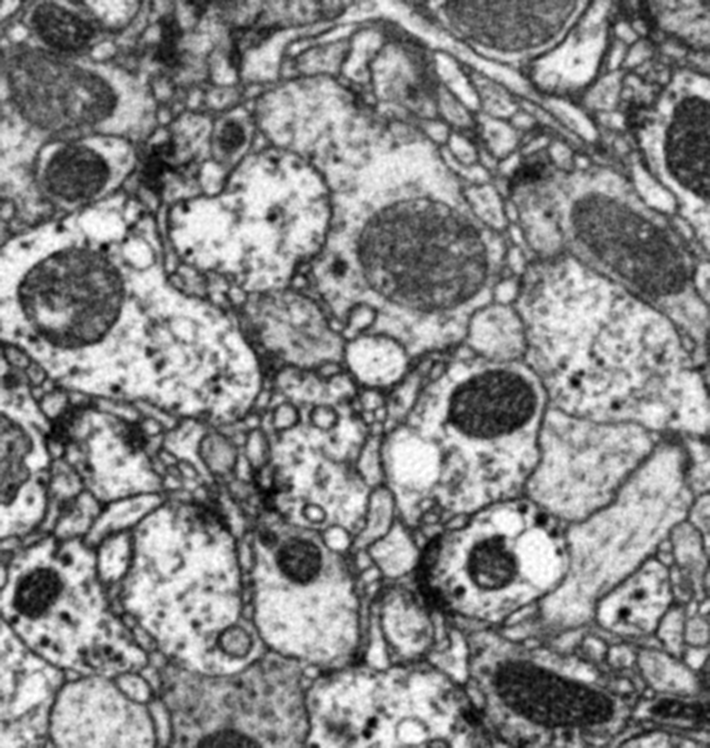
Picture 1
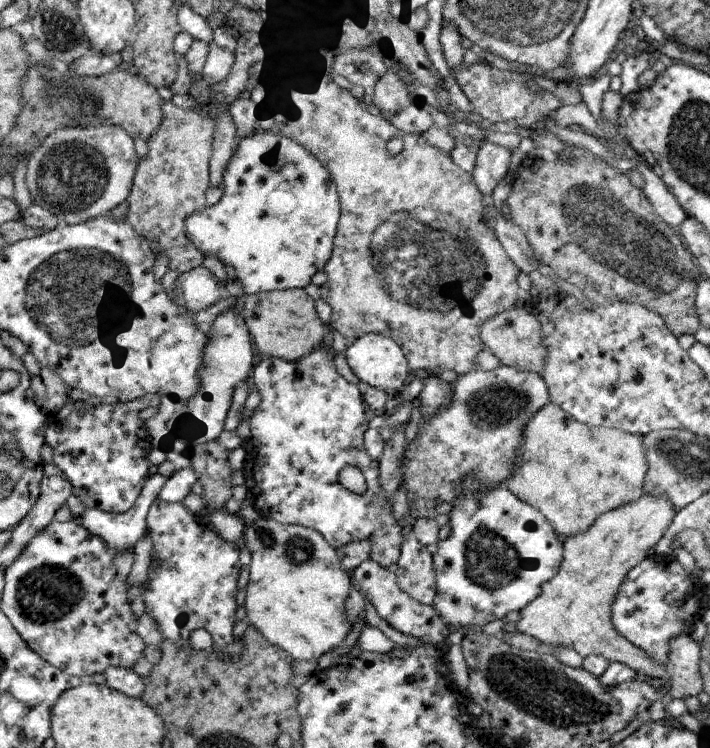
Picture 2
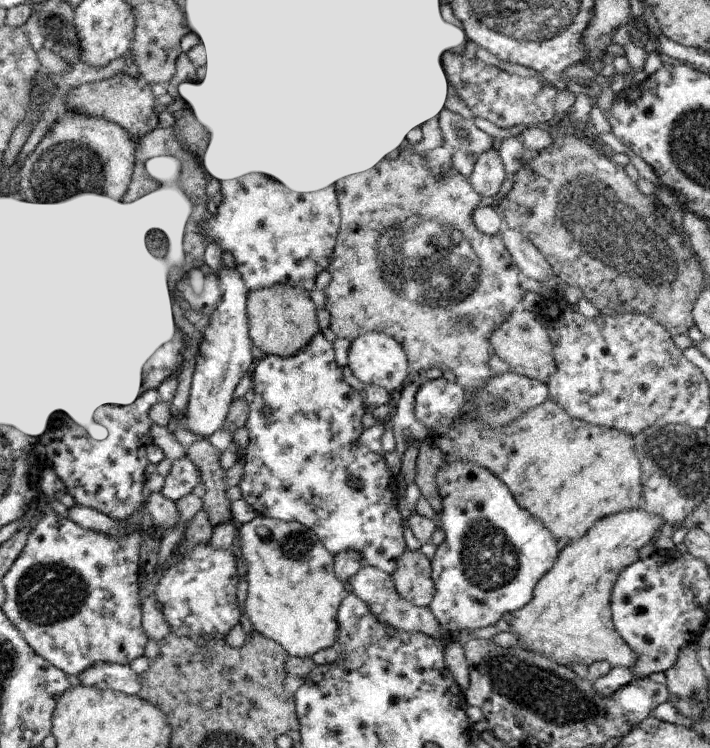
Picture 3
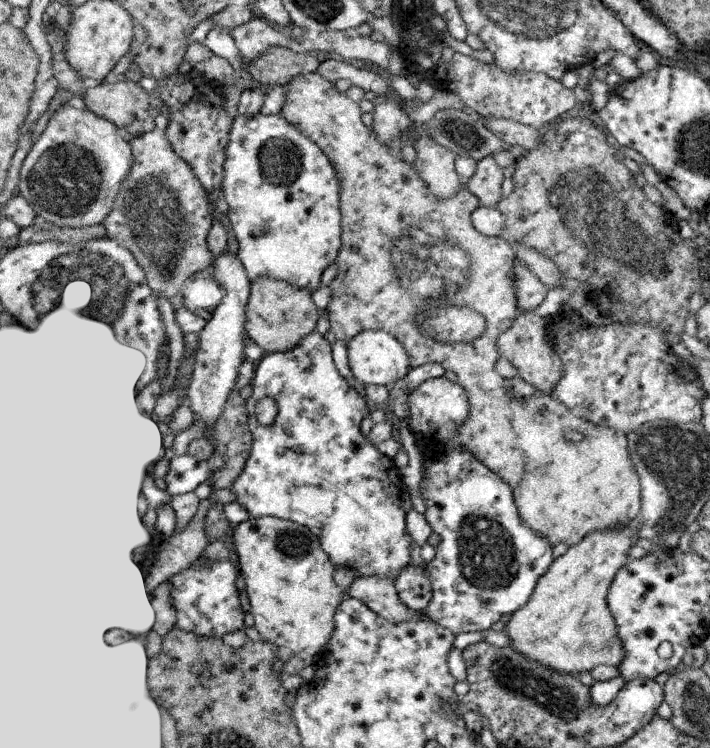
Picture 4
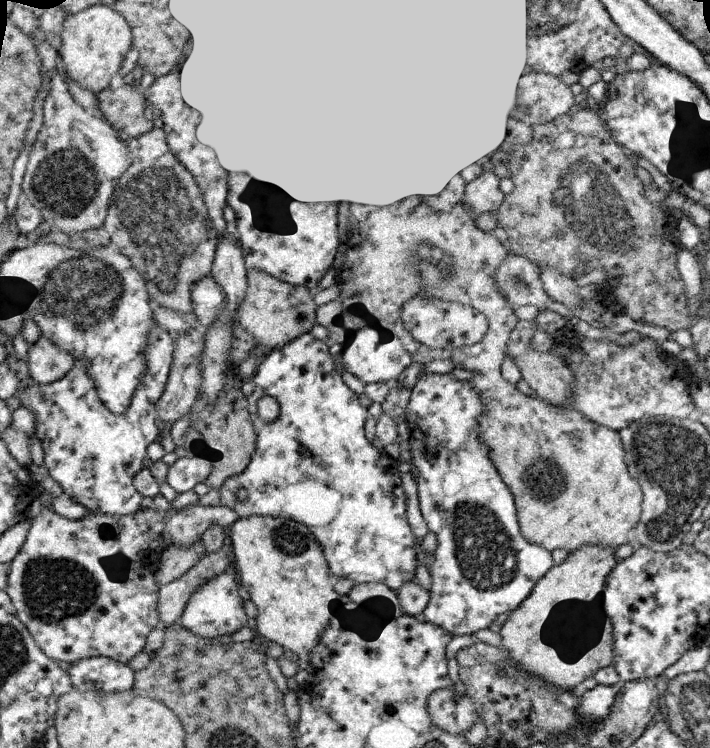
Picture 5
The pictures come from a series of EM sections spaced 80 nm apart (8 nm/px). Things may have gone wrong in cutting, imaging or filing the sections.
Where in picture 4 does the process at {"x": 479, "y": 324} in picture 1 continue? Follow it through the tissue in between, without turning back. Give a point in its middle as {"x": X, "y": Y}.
{"x": 525, "y": 345}

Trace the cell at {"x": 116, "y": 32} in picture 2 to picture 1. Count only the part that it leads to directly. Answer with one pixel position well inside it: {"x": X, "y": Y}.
{"x": 113, "y": 0}

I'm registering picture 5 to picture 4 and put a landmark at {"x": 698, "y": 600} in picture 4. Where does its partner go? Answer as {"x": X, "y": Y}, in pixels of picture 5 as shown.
{"x": 698, "y": 600}

